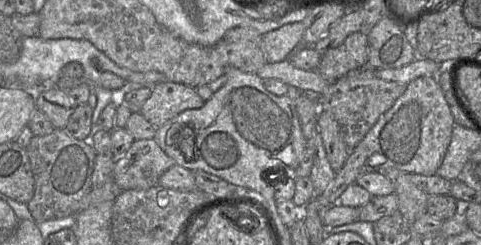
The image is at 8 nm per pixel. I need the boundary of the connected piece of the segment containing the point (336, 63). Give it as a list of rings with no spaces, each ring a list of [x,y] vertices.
[[[366,30],[350,34],[338,47],[322,55],[318,72],[329,82],[334,82],[350,71],[368,65],[368,39]]]

